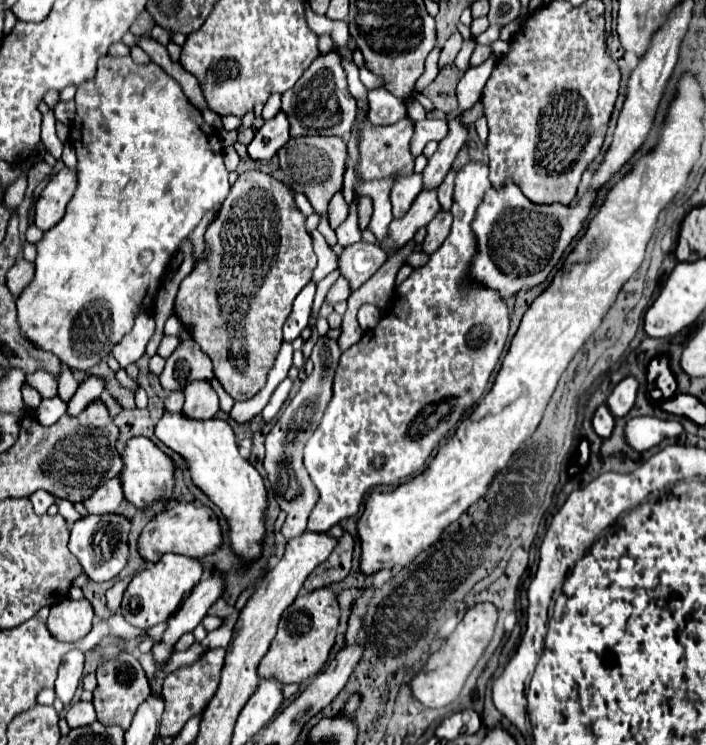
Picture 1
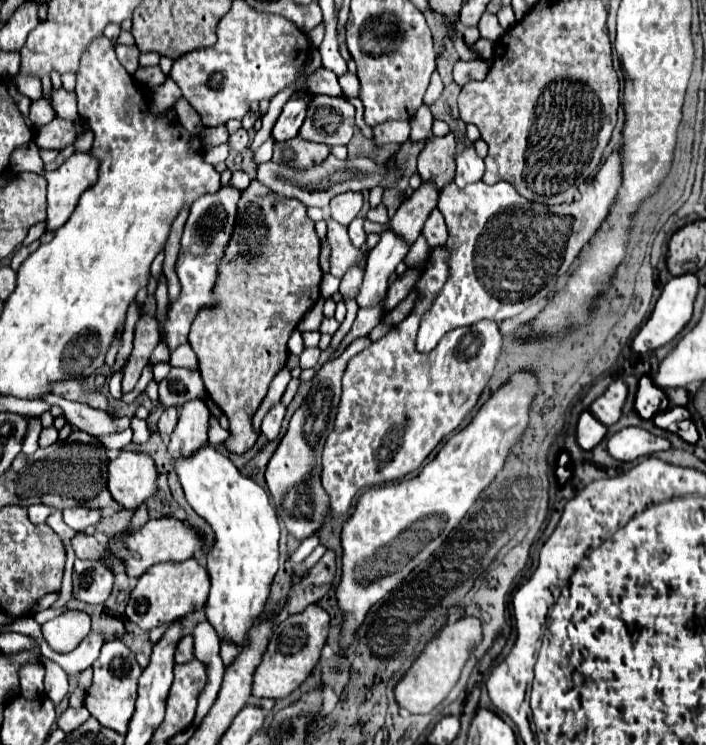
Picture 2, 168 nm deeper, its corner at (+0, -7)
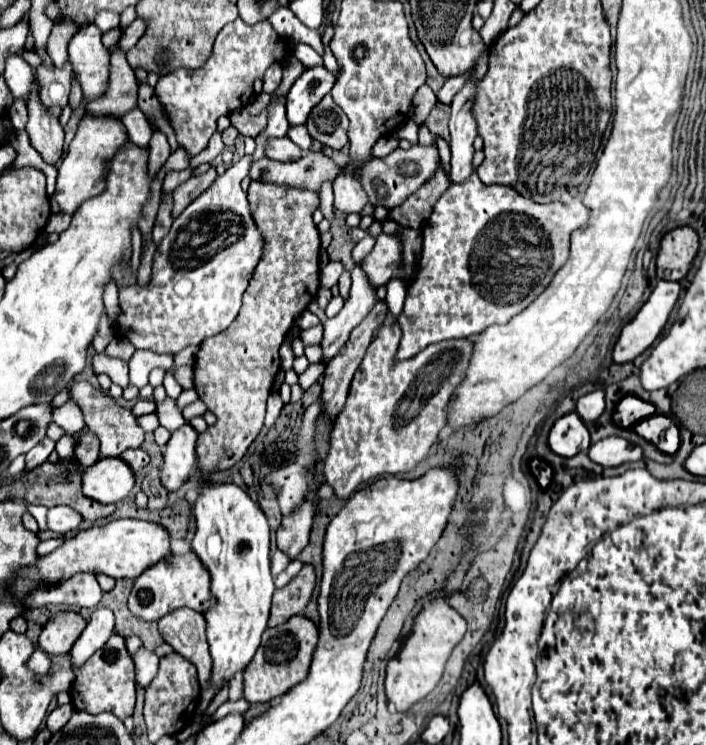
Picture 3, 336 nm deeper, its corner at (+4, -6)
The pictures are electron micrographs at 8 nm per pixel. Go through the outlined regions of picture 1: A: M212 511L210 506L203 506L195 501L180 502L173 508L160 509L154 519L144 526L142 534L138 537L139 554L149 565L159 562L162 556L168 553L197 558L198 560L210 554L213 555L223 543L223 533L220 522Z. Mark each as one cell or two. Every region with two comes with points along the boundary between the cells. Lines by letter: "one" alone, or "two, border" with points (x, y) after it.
A: one

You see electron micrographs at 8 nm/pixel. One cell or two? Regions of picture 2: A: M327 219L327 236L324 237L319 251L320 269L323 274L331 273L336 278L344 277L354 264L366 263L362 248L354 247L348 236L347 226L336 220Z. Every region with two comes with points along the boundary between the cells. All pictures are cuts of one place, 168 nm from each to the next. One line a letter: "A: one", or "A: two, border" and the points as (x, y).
A: two, border (327, 236), (331, 252), (328, 259), (328, 270), (330, 272)

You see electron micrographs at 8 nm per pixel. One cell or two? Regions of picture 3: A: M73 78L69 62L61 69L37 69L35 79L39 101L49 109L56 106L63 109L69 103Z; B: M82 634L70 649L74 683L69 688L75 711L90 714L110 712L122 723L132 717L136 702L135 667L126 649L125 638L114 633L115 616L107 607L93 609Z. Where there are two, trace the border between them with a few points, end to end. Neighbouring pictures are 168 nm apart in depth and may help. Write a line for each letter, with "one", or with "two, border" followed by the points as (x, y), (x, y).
A: one
B: two, border (113, 632), (80, 667), (73, 669)

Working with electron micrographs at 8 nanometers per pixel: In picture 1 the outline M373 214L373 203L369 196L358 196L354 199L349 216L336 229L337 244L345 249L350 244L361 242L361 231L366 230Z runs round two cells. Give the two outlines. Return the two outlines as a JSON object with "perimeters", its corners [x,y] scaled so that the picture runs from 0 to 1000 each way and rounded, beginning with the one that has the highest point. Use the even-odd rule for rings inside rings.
{"perimeters":[[[[523,263],[504,264],[504,279],[507,291],[507,305],[510,310],[518,309],[521,299],[524,299],[525,290],[528,287],[528,272]]],[[[503,266],[497,279],[494,281],[494,290],[492,290],[487,299],[484,299],[479,307],[476,307],[477,328],[489,334],[496,328],[504,328],[511,325],[511,310],[507,305],[507,291],[504,279],[506,267]]]]}

